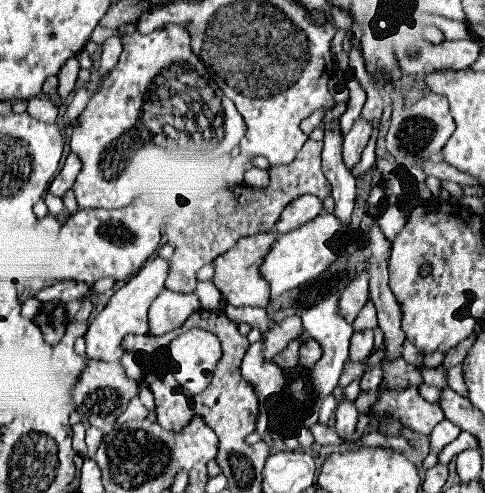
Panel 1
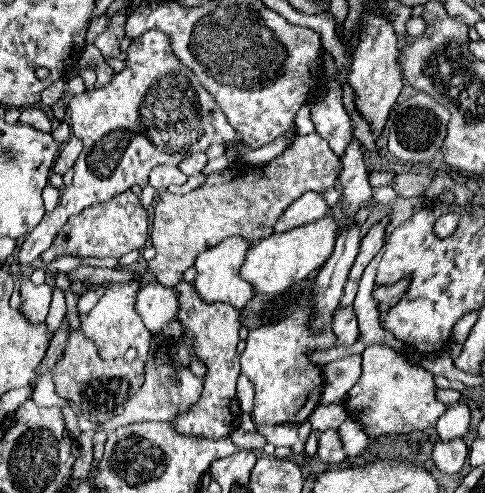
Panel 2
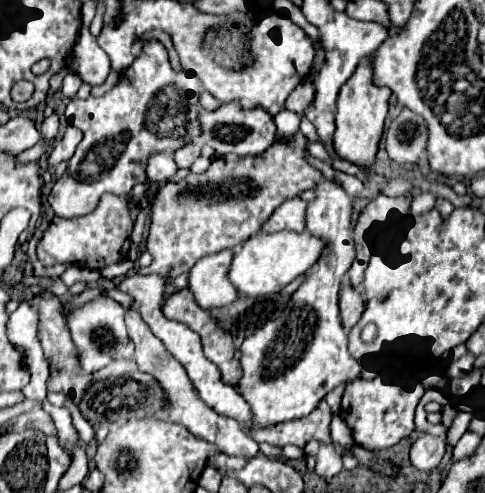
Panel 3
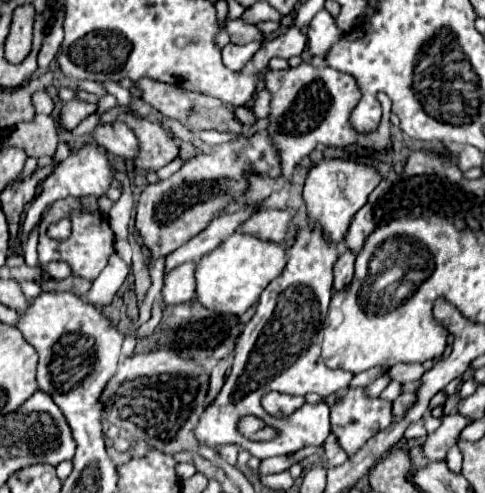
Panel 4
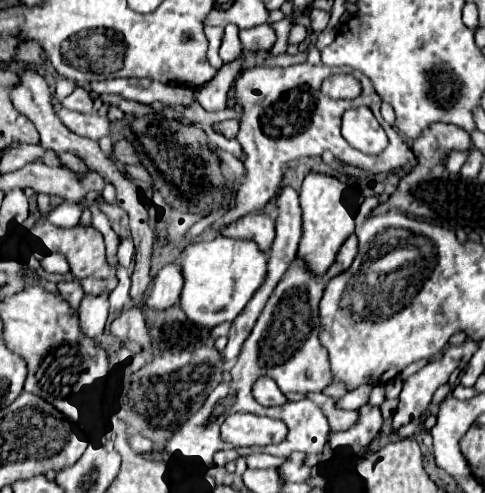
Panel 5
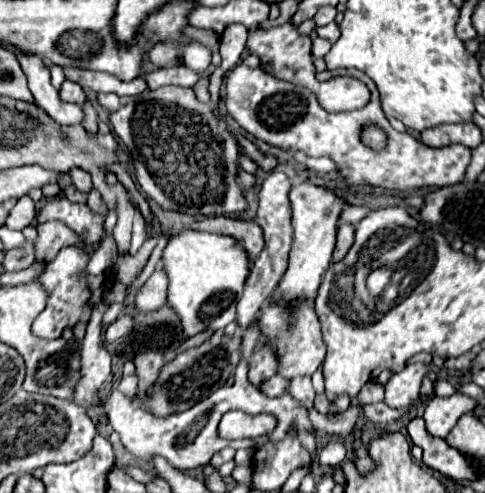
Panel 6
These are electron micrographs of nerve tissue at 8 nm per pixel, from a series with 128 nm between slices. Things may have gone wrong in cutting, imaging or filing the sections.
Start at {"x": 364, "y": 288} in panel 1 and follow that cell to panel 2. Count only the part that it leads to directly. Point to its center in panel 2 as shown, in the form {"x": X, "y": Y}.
{"x": 371, "y": 245}

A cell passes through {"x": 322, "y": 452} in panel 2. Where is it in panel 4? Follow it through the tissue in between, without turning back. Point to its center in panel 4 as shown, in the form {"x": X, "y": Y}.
{"x": 313, "y": 484}

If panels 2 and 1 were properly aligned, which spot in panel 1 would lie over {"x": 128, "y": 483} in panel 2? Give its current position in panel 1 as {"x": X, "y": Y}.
{"x": 124, "y": 483}

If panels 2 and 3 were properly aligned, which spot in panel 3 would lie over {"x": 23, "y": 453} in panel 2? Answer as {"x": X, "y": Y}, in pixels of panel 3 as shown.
{"x": 19, "y": 458}

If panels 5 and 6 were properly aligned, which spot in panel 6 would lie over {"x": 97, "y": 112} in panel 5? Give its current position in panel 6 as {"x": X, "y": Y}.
{"x": 96, "y": 108}

